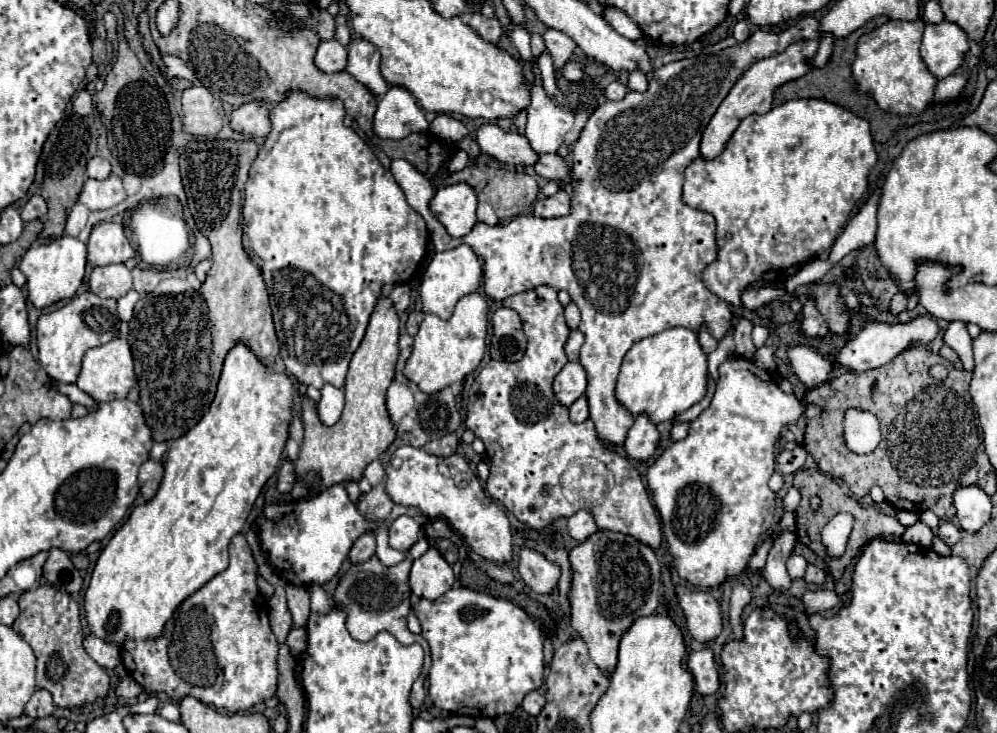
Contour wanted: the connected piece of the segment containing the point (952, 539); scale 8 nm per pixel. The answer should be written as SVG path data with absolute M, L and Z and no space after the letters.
M942 522L940 528L938 528L938 536L940 536L948 546L954 546L954 544L960 540L960 528L954 526L952 522Z

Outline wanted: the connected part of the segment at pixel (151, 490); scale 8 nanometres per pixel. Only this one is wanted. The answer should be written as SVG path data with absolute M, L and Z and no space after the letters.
M146 460L140 466L140 474L138 474L138 484L140 484L140 494L144 496L144 500L152 500L154 494L160 488L164 476L164 466L162 462L154 462L154 460Z

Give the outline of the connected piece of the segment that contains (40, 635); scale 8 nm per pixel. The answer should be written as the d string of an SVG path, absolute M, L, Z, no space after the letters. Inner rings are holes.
M52 584L38 586L20 594L20 616L14 620L16 630L36 654L36 682L38 688L46 688L58 708L82 706L94 702L98 696L106 696L110 678L106 672L86 654L82 646L82 624L80 606L68 592L60 592Z

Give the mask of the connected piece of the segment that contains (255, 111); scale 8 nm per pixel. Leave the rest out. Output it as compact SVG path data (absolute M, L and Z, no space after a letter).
M258 100L242 104L230 114L230 128L248 138L262 138L270 132L268 110L270 110L270 104L258 102Z

